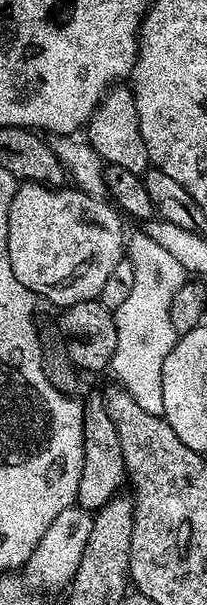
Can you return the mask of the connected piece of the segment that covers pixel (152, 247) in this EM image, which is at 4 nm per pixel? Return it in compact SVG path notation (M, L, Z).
M137 229L134 235L132 232L128 236L127 258L131 269L135 269L135 285L131 289L131 294L127 296L127 301L123 301L123 305L119 305L115 312L117 344L111 367L112 370L117 370L116 382L129 391L135 397L135 401L139 401L144 411L161 413L163 412L163 381L161 380L163 361L167 353L171 353L171 349L176 347L179 338L171 323L171 303L176 291L187 282L187 273L183 265L179 265L179 261L175 261L175 257L171 257L171 253L167 253L167 249L163 249L163 245L159 245L159 241L152 239L144 229Z

